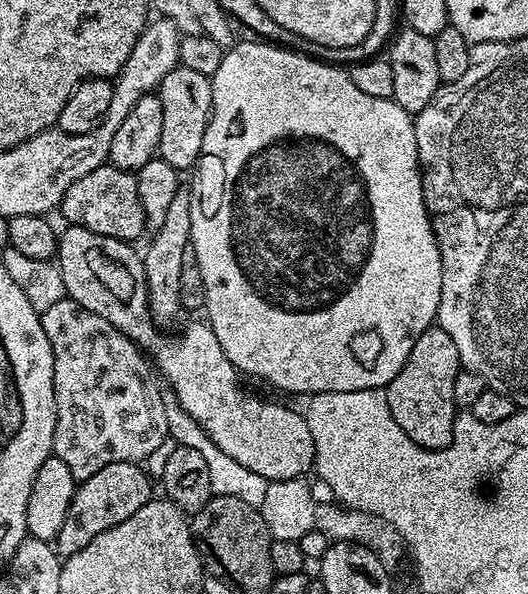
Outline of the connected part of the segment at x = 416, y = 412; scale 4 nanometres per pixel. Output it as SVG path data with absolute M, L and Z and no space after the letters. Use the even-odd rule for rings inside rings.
M432 327L419 336L417 343L413 343L409 359L405 359L401 371L397 371L395 378L385 387L389 411L413 443L426 449L444 449L453 439L453 423L457 416L453 383L460 368L453 339L449 339L443 329Z

